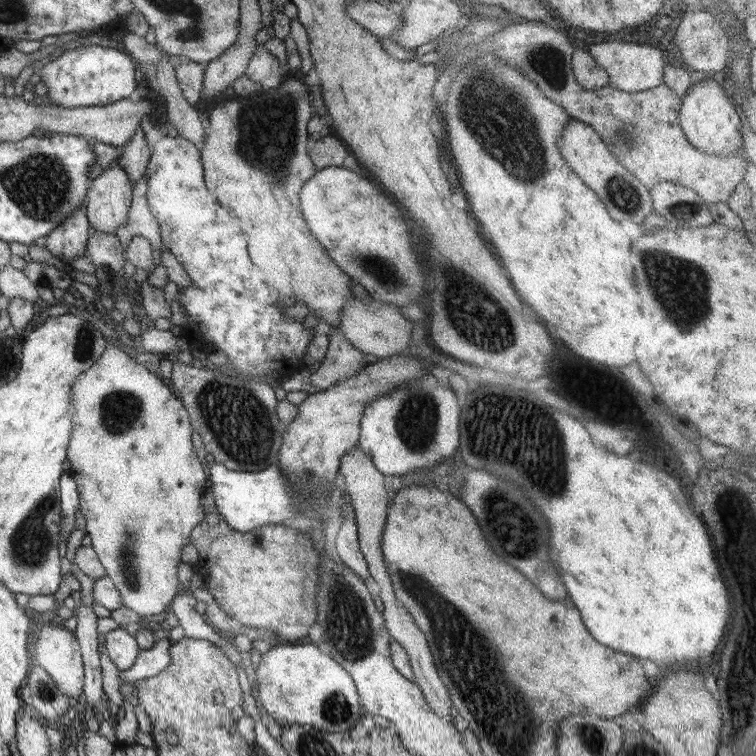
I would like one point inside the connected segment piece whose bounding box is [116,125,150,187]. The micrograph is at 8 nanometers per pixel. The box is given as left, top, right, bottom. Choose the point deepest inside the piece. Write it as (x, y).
(134, 158)

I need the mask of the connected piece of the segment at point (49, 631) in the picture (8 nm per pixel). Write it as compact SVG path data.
M51 620L51 623L46 624L39 623L38 629L33 636L36 641L34 643L35 653L31 656L31 661L45 670L56 684L57 690L71 698L75 707L80 702L84 681L79 643L71 632L58 626L57 620Z

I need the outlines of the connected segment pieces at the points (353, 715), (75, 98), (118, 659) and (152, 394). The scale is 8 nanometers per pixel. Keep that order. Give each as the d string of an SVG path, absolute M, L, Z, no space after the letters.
M289 644L262 648L254 673L251 696L256 706L265 710L267 716L271 716L282 729L303 724L342 734L351 730L363 715L352 678L315 645Z
M99 45L75 47L63 51L54 61L41 67L40 81L46 85L46 95L53 105L63 108L93 107L111 104L135 90L135 66L131 57L113 48Z
M118 627L105 635L105 652L119 671L127 670L137 658L140 648L134 636Z
M113 345L107 346L103 355L95 364L87 368L79 377L75 378L75 383L71 385L70 404L71 414L71 434L66 448L66 462L69 464L69 474L75 482L78 496L78 509L85 519L84 532L90 538L90 548L95 551L98 561L102 564L104 575L112 580L113 586L117 589L121 597L123 606L130 608L140 617L155 616L163 612L173 596L176 595L178 578L177 569L180 563L179 555L181 548L190 540L193 528L204 519L205 513L201 497L206 492L206 476L203 468L199 464L199 459L193 452L191 445L191 424L187 412L183 409L181 401L164 386L157 374L151 374L145 367L125 354L123 348Z

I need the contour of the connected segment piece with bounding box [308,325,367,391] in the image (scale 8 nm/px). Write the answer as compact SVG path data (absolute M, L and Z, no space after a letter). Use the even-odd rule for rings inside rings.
M339 327L329 331L329 344L319 369L309 376L309 384L319 391L331 387L341 380L353 377L367 366L363 362L363 354L355 350L341 334Z

